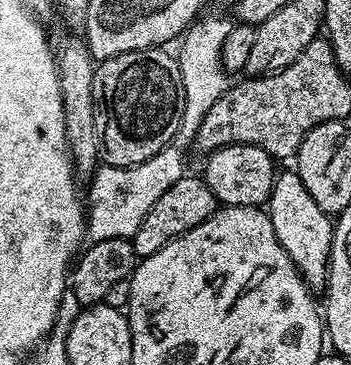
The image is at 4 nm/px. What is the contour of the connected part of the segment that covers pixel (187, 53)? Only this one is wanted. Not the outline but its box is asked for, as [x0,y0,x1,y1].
[85,16,236,243]

